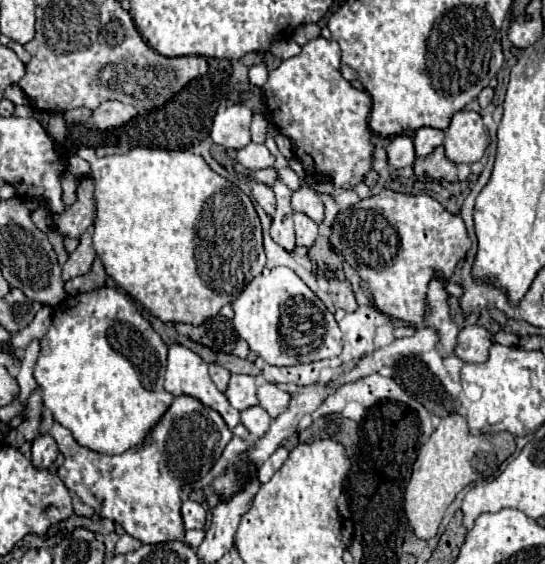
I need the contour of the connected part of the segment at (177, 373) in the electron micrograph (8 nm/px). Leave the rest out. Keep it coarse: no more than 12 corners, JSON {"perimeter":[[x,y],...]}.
{"perimeter":[[180,344],[168,348],[164,388],[220,412],[230,428],[240,412],[218,392],[208,364]]}

